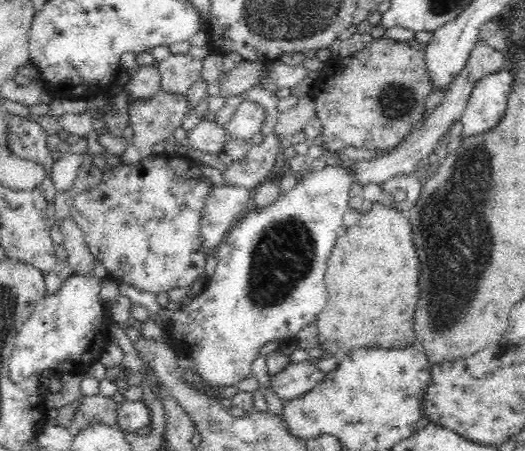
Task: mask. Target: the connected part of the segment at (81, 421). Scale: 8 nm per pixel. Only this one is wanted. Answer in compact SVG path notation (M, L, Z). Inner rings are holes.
M91 395L83 396L83 401L79 404L76 414L73 416L68 430L71 434L80 434L83 428L93 425L97 422L108 422L115 424L117 404L111 400L111 397Z

